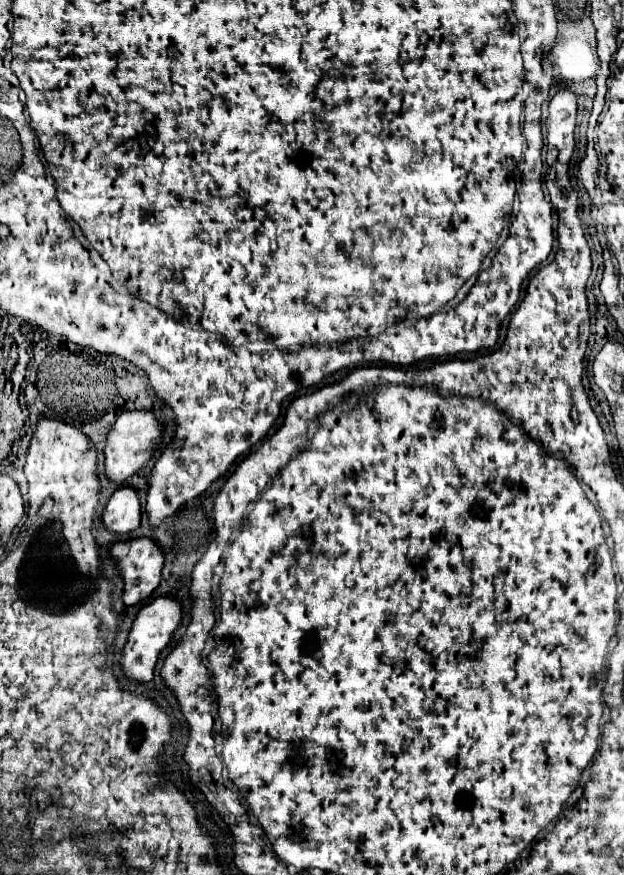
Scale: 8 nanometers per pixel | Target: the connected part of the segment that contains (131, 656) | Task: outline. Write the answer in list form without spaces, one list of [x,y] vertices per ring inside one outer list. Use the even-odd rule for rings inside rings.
[[[157,597],[149,601],[139,613],[137,619],[133,621],[133,627],[129,631],[129,639],[123,647],[123,657],[121,657],[121,669],[131,681],[139,683],[149,683],[153,679],[153,669],[157,665],[159,653],[167,647],[169,635],[179,627],[181,623],[181,605],[173,597]]]

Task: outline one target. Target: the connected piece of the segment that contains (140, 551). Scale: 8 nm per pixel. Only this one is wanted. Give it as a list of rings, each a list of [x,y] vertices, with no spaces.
[[[141,537],[141,539],[117,541],[117,543],[113,543],[113,545],[109,547],[109,555],[115,559],[115,565],[117,565],[119,573],[121,573],[121,577],[123,577],[125,587],[123,587],[121,599],[123,599],[123,603],[125,603],[127,607],[141,603],[143,599],[147,599],[147,597],[157,589],[157,585],[159,585],[159,581],[161,581],[161,569],[163,569],[165,555],[163,555],[161,547],[159,547],[155,541],[145,539],[145,537]]]

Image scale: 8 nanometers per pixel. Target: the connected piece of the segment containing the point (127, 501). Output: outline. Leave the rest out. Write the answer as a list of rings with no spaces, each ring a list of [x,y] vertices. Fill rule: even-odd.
[[[119,487],[111,495],[107,507],[103,509],[101,521],[105,529],[111,533],[125,535],[125,533],[135,531],[141,523],[141,507],[139,507],[139,497],[135,489]]]

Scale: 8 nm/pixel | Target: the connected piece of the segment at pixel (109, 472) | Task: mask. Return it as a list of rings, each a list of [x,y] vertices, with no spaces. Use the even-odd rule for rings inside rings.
[[[125,411],[117,417],[115,425],[107,433],[105,441],[105,477],[117,485],[121,485],[127,477],[135,475],[153,455],[153,449],[159,443],[159,437],[163,433],[163,427],[157,423],[155,415],[151,411]]]

